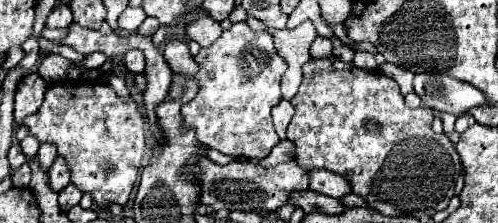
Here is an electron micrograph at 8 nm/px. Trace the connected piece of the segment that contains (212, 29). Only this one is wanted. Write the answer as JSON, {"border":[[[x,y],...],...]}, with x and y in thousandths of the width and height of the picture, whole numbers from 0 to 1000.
{"border":[[[404,72],[400,90],[392,90],[388,108],[380,108],[371,126],[376,170],[400,188],[404,206],[424,206],[440,161],[444,161],[444,108],[420,72]]]}

